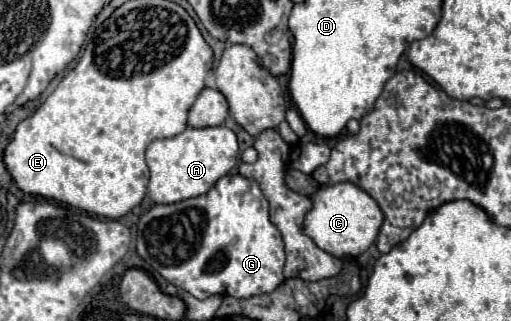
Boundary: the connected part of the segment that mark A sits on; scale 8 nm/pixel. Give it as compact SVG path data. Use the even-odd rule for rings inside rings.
M189 126L173 138L153 140L147 148L147 166L151 170L149 198L155 204L175 204L187 198L201 196L237 164L237 156L239 156L237 136L227 126L215 128Z

